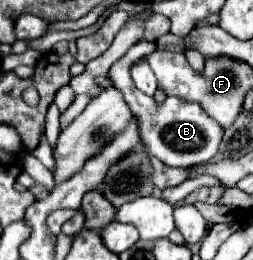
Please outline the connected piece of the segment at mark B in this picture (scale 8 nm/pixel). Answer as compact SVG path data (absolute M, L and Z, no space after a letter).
M139 41L121 57L121 61L115 61L109 69L109 75L111 75L115 87L121 79L121 91L123 91L133 115L137 115L141 143L147 147L147 151L153 157L157 157L161 163L165 163L169 167L193 167L197 163L207 163L217 153L219 141L223 137L223 129L217 123L213 123L213 119L209 119L205 115L205 111L201 111L201 107L197 107L197 103L187 103L177 97L167 97L163 103L157 103L155 97L141 93L133 85L129 69L135 63L135 59L143 57L151 49L153 49L151 41L143 41L143 43Z

